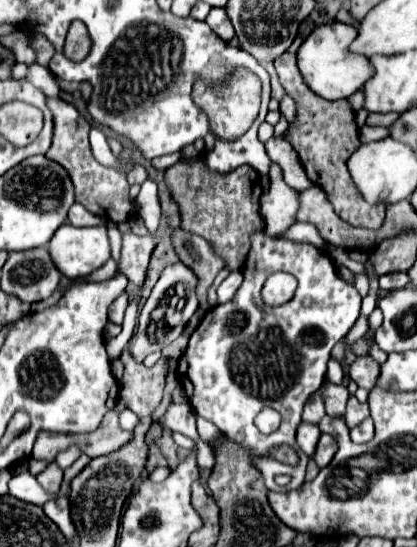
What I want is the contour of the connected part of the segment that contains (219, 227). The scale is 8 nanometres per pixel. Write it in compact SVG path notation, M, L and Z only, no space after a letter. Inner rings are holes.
M199 158L189 162L177 162L165 172L165 184L179 206L181 214L181 228L203 236L205 240L241 240L243 226L241 224L255 224L255 228L263 226L259 214L259 198L263 194L259 174L251 166L239 166L227 174L209 172Z

